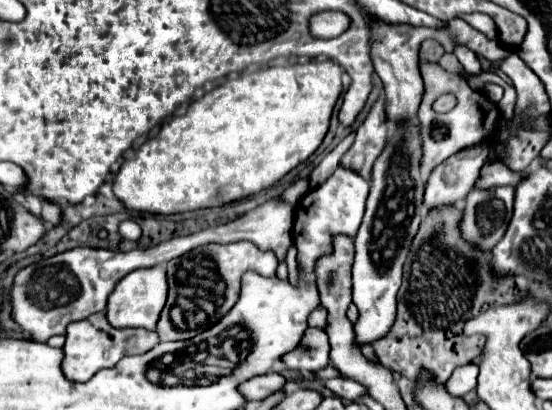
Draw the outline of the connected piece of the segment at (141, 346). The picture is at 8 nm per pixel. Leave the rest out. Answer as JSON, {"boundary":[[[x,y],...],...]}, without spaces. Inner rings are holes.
{"boundary":[[[104,312],[92,314],[86,320],[72,322],[66,332],[66,342],[64,342],[64,360],[62,360],[62,372],[70,382],[88,382],[98,370],[102,368],[112,368],[118,364],[120,358],[128,354],[144,354],[150,348],[158,344],[156,332],[150,330],[114,330]]]}

